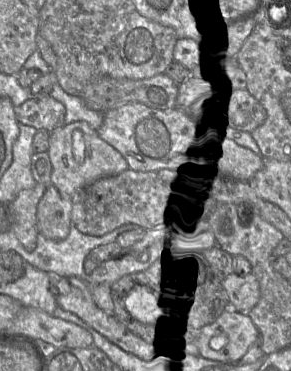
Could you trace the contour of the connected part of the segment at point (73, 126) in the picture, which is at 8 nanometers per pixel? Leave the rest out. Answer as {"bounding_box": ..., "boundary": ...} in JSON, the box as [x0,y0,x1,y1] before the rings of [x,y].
{"bounding_box":[48,121,129,201],"boundary":[[[84,121],[65,124],[50,132],[48,154],[52,163],[52,184],[63,198],[70,201],[78,192],[97,180],[129,169],[124,156]]]}

